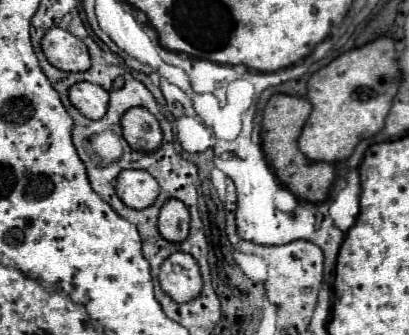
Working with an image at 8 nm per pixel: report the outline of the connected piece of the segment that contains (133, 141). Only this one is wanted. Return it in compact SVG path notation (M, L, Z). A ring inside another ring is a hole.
M132 107L132 109L128 109L122 115L120 125L122 125L124 139L136 151L152 153L162 143L160 125L158 125L156 117L148 109L144 109L144 107Z

